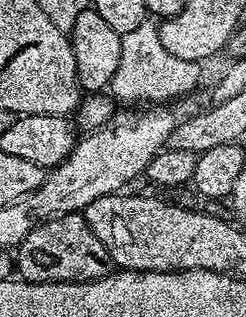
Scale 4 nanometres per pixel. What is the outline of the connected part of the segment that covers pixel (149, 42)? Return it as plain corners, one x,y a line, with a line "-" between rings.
155,21
143,22
138,24
138,28
134,28
134,32
122,34
120,43
122,56
118,60
118,72
114,72
114,80
110,87
113,99
156,104
191,95
188,93
199,84
201,63
181,60
179,56
166,52

